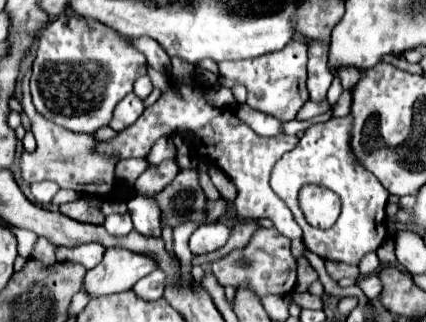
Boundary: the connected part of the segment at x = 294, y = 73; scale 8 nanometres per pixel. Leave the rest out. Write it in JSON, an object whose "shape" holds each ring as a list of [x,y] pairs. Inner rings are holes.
{"shape":[[[293,39],[291,43],[287,43],[287,47],[283,47],[283,51],[277,51],[277,53],[267,53],[247,61],[223,61],[219,63],[219,73],[247,87],[249,107],[263,111],[267,115],[273,115],[281,122],[294,120],[297,111],[309,99],[309,91],[305,85],[307,83],[307,43],[303,43],[301,39]]]}

